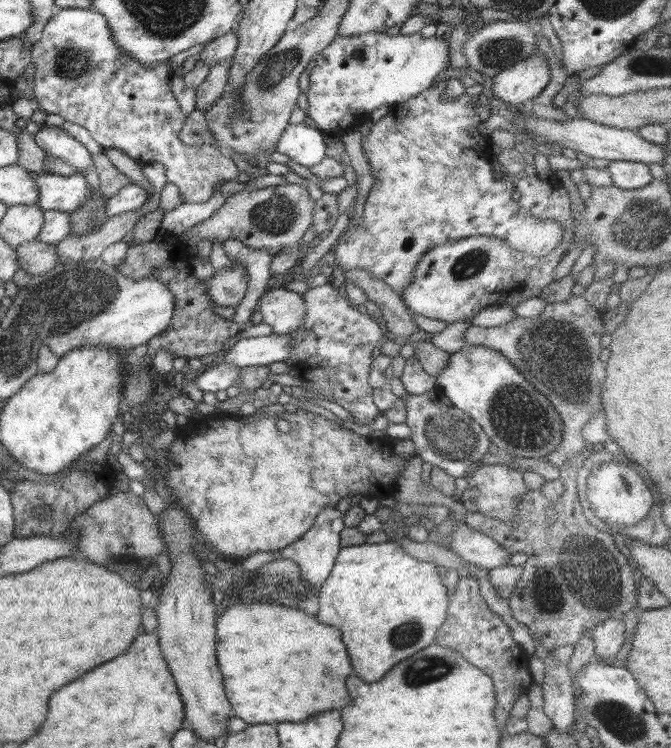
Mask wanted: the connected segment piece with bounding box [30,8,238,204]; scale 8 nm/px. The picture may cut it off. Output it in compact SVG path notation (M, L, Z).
M56 8L55 12L51 15L51 18L49 18L45 23L41 34L37 37L37 40L30 48L30 62L34 65L33 84L31 85L33 86L33 99L37 102L37 110L44 111L47 115L53 114L60 116L65 120L65 122L72 122L73 124L81 126L89 132L91 139L93 139L97 145L102 147L102 149L113 148L113 150L121 150L123 154L131 157L134 161L142 163L143 165L152 162L162 164L166 176L166 182L174 184L179 189L181 199L183 199L185 203L204 203L212 195L215 184L223 183L228 180L236 180L238 170L232 163L231 158L229 158L229 156L227 156L222 150L211 150L207 147L201 146L184 146L178 139L178 133L181 130L186 117L180 112L179 105L175 101L175 98L173 98L173 94L170 92L170 85L168 84L171 78L169 62L157 63L153 68L143 68L134 58L122 54L111 38L105 18L92 8Z

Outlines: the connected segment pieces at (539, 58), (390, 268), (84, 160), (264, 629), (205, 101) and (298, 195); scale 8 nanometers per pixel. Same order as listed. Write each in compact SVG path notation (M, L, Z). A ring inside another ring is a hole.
M536 52L529 58L492 77L493 100L499 99L510 109L518 104L531 102L549 82L550 71L542 52Z
M436 79L429 89L390 106L386 116L373 123L369 134L362 138L362 154L375 176L371 177L374 181L363 204L361 220L356 225L349 222L344 235L340 234L333 244L338 271L365 269L374 279L399 293L410 281L410 274L421 255L446 240L455 242L468 236L494 236L534 257L547 254L560 241L562 230L554 220L538 220L519 208L514 179L497 170L488 138L476 132L480 120L472 107L473 99L463 93L450 100L441 100L445 81Z
M44 125L35 132L33 138L37 147L45 155L54 156L69 163L79 174L82 170L92 166L89 152L60 127Z
M231 600L229 606L216 615L215 628L217 666L223 676L225 696L233 706L234 716L243 722L249 725L303 722L311 714L335 710L349 702L343 680L353 670L335 628L319 624L301 610L265 602L239 604L235 600Z
M221 62L209 68L205 81L195 89L195 109L205 113L223 95L227 86L229 62Z
M294 183L253 189L249 193L239 191L228 196L223 206L207 220L183 232L181 239L189 242L193 236L196 239L209 239L211 242L215 239L220 243L227 239L235 239L250 249L267 249L274 257L280 250L296 245L312 222L313 206L314 201L305 187Z

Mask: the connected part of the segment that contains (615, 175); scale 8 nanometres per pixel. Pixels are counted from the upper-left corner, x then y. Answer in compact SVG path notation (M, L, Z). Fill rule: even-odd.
M609 161L605 167L610 172L612 185L623 190L644 187L651 179L646 164L627 161Z

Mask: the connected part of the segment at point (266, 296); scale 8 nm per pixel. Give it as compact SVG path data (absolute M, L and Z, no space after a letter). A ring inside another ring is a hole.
M282 287L266 290L258 298L257 308L262 322L271 326L272 332L278 335L295 330L304 315L302 295Z

